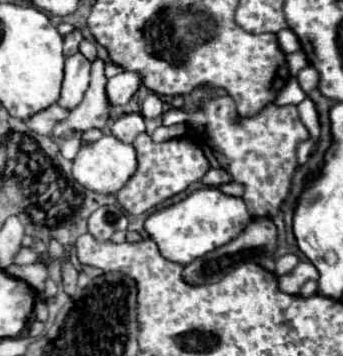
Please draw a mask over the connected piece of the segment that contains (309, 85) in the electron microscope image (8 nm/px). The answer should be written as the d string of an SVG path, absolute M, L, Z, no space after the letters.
M308 64L306 68L302 68L298 72L298 82L300 82L300 88L308 94L310 90L314 90L318 86L318 70L312 64Z

